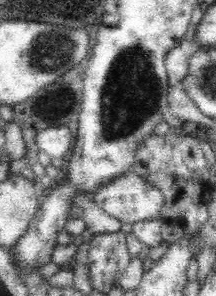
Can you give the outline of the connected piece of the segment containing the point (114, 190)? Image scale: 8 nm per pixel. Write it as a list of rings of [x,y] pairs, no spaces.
[[[129,171],[98,190],[93,200],[110,216],[133,225],[138,221],[157,219],[165,199],[156,186]]]

